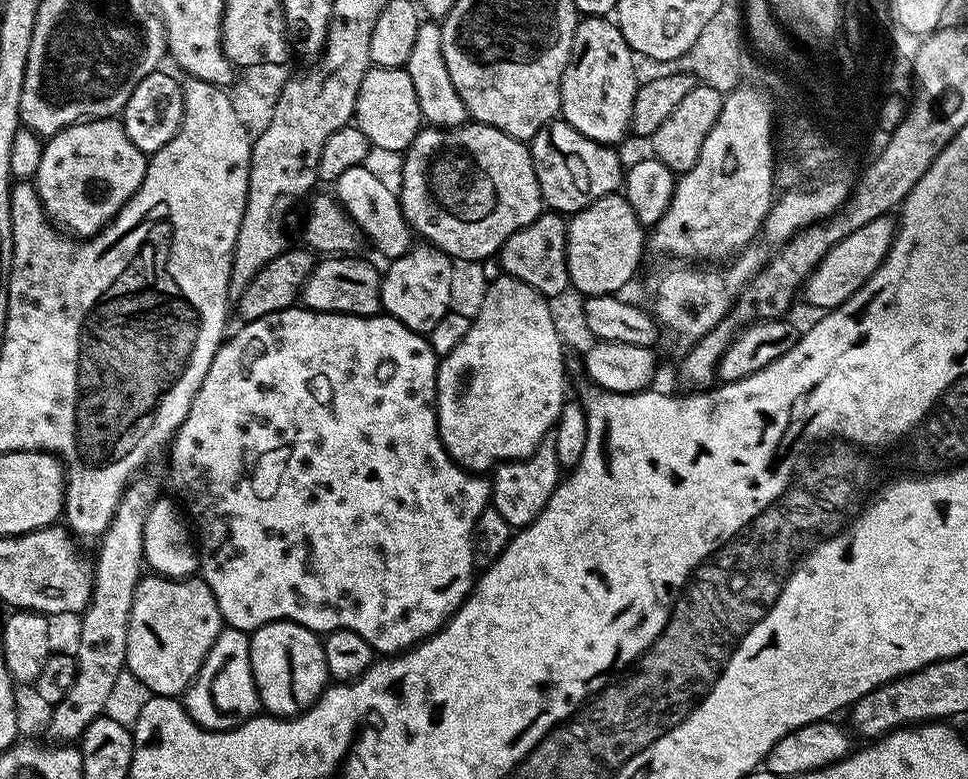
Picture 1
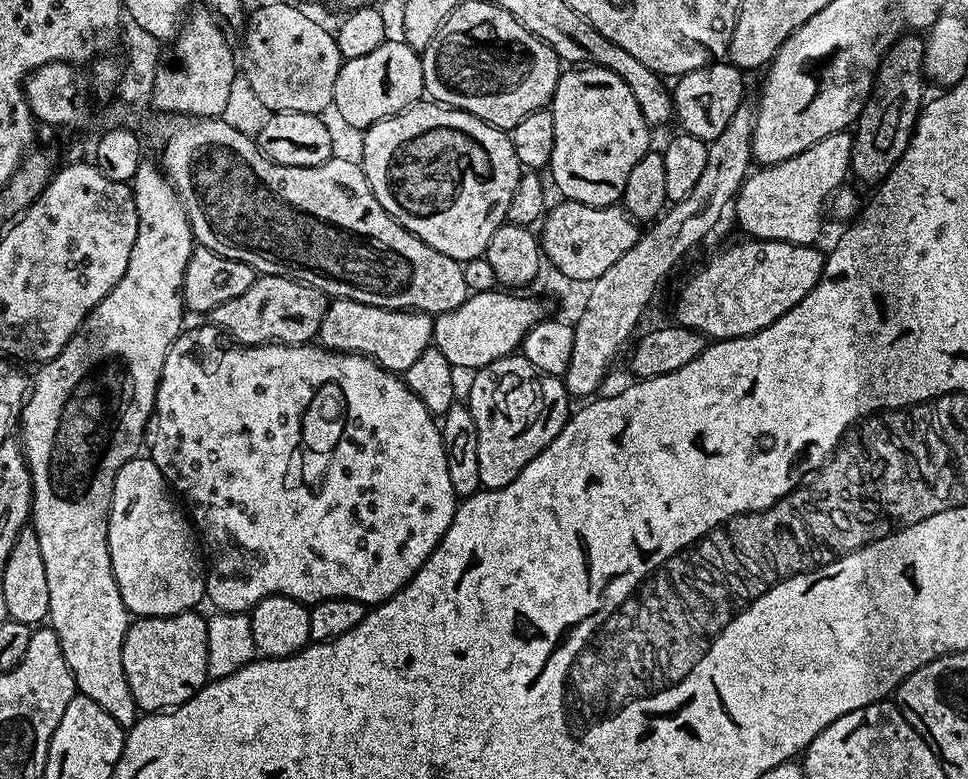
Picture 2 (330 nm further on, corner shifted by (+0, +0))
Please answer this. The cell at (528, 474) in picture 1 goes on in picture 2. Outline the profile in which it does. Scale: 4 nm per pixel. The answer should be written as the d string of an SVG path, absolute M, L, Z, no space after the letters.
M523 354L498 358L473 376L466 403L478 434L480 483L485 489L501 488L558 438L570 415L570 397L561 377L538 371Z

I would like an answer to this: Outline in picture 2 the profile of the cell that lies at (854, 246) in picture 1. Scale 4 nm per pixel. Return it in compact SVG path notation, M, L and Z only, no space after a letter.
M749 239L748 244L736 244L717 256L712 256L684 285L676 296L676 320L675 323L682 328L689 328L700 332L705 338L717 340L735 340L737 336L753 336L761 332L766 326L770 326L782 314L786 314L820 280L826 259L825 253L819 252L819 247L811 244L791 244L781 240Z

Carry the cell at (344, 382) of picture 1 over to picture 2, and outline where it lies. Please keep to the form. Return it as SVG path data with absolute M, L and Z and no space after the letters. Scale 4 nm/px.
M205 322L201 328L190 328L191 327L181 331L166 354L166 362L162 366L162 374L160 375L158 390L156 391L156 401L152 407L152 418L148 422L146 452L154 462L154 466L158 466L158 470L162 470L162 474L168 480L169 485L179 493L182 500L182 495L184 495L185 501L183 500L183 503L190 513L190 519L193 525L198 529L203 543L205 545L208 543L209 546L212 547L212 560L210 556L210 563L206 568L207 603L212 603L214 606L213 609L215 609L216 612L243 613L247 613L259 600L267 596L289 596L290 598L299 600L300 603L305 606L311 606L323 600L329 600L330 598L350 598L351 600L362 602L366 606L375 606L383 600L391 598L399 588L406 587L410 582L410 578L414 578L414 574L426 562L426 558L430 558L430 554L446 534L446 530L450 526L450 522L454 518L458 507L456 491L454 490L454 486L450 486L448 455L442 442L440 424L434 419L432 413L426 410L423 402L408 389L408 385L404 383L403 379L401 379L397 373L387 372L383 366L377 364L376 361L370 359L369 356L362 356L355 352L333 352L323 346L317 346L312 342L307 344L238 344L226 338L225 333L211 322Z

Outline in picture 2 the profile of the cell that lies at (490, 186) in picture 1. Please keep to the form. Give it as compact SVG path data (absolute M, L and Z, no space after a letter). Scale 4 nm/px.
M417 102L410 108L405 108L397 116L386 118L382 122L372 124L363 129L364 149L361 150L359 159L362 161L364 176L368 180L370 190L374 198L378 198L380 205L395 218L398 223L404 227L407 232L413 232L426 246L446 254L450 258L467 262L469 260L483 257L488 250L490 238L494 238L494 230L498 230L500 225L508 219L510 210L510 198L514 198L514 190L518 186L522 175L522 166L518 162L518 154L514 154L511 135L503 128L495 128L486 122L482 122L476 116L469 112L459 112L457 108L446 108L442 104L435 102Z

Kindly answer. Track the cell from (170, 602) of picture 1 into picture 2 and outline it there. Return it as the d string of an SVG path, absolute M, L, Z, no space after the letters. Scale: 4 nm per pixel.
M193 610L177 616L146 616L129 623L122 666L137 709L151 714L177 708L208 683L208 620L198 613Z

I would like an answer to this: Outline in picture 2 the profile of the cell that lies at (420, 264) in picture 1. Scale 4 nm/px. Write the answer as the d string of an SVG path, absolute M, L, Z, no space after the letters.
M333 299L322 318L319 343L333 352L369 356L387 370L402 374L432 344L433 317L403 308L379 308L353 300Z

